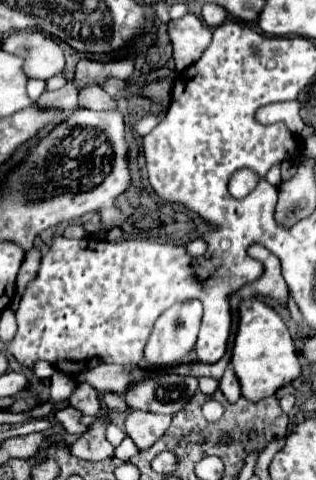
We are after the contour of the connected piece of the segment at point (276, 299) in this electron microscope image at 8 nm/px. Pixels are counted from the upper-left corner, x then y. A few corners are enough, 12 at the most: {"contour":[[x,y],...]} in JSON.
{"contour":[[253,245],[247,255],[265,265],[257,288],[237,296],[241,301],[263,296],[271,305],[287,309],[287,287],[279,259],[265,247]]}

